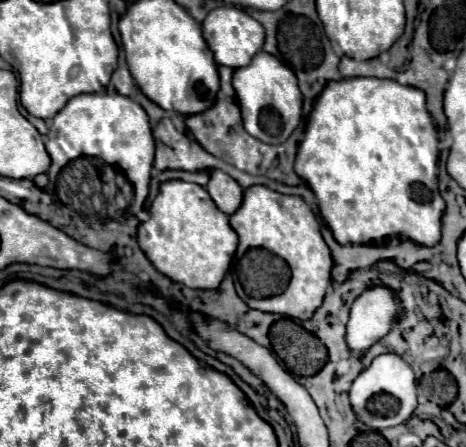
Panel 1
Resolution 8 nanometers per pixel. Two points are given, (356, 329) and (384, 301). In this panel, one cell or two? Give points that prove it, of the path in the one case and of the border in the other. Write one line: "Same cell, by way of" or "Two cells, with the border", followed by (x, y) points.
Same cell, by way of (371, 316)

